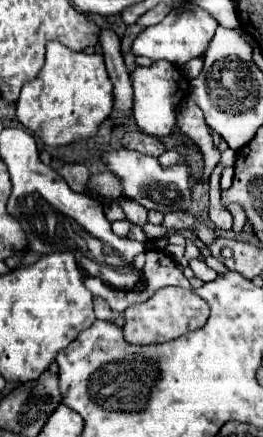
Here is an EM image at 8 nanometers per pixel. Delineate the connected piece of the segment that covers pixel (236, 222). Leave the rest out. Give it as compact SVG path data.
M229 204L227 210L233 214L233 232L239 234L243 230L243 226L245 226L245 220L247 220L245 212L243 212L243 208L239 204Z

